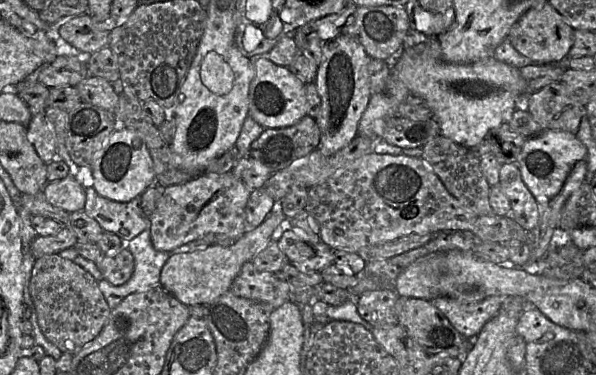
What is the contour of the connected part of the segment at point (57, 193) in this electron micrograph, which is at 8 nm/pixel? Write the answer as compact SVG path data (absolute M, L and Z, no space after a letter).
M72 175L58 182L48 182L43 188L43 193L50 204L69 213L84 209L85 188Z

